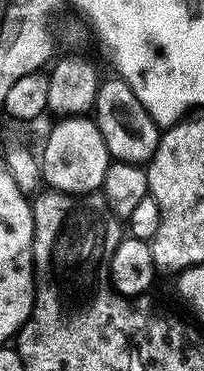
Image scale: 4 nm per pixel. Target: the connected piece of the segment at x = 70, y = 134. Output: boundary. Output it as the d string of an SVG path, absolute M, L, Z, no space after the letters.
M86 115L64 117L54 123L46 137L46 146L40 149L43 182L59 193L99 192L112 158L108 147L104 147L104 135L100 135L98 125Z

